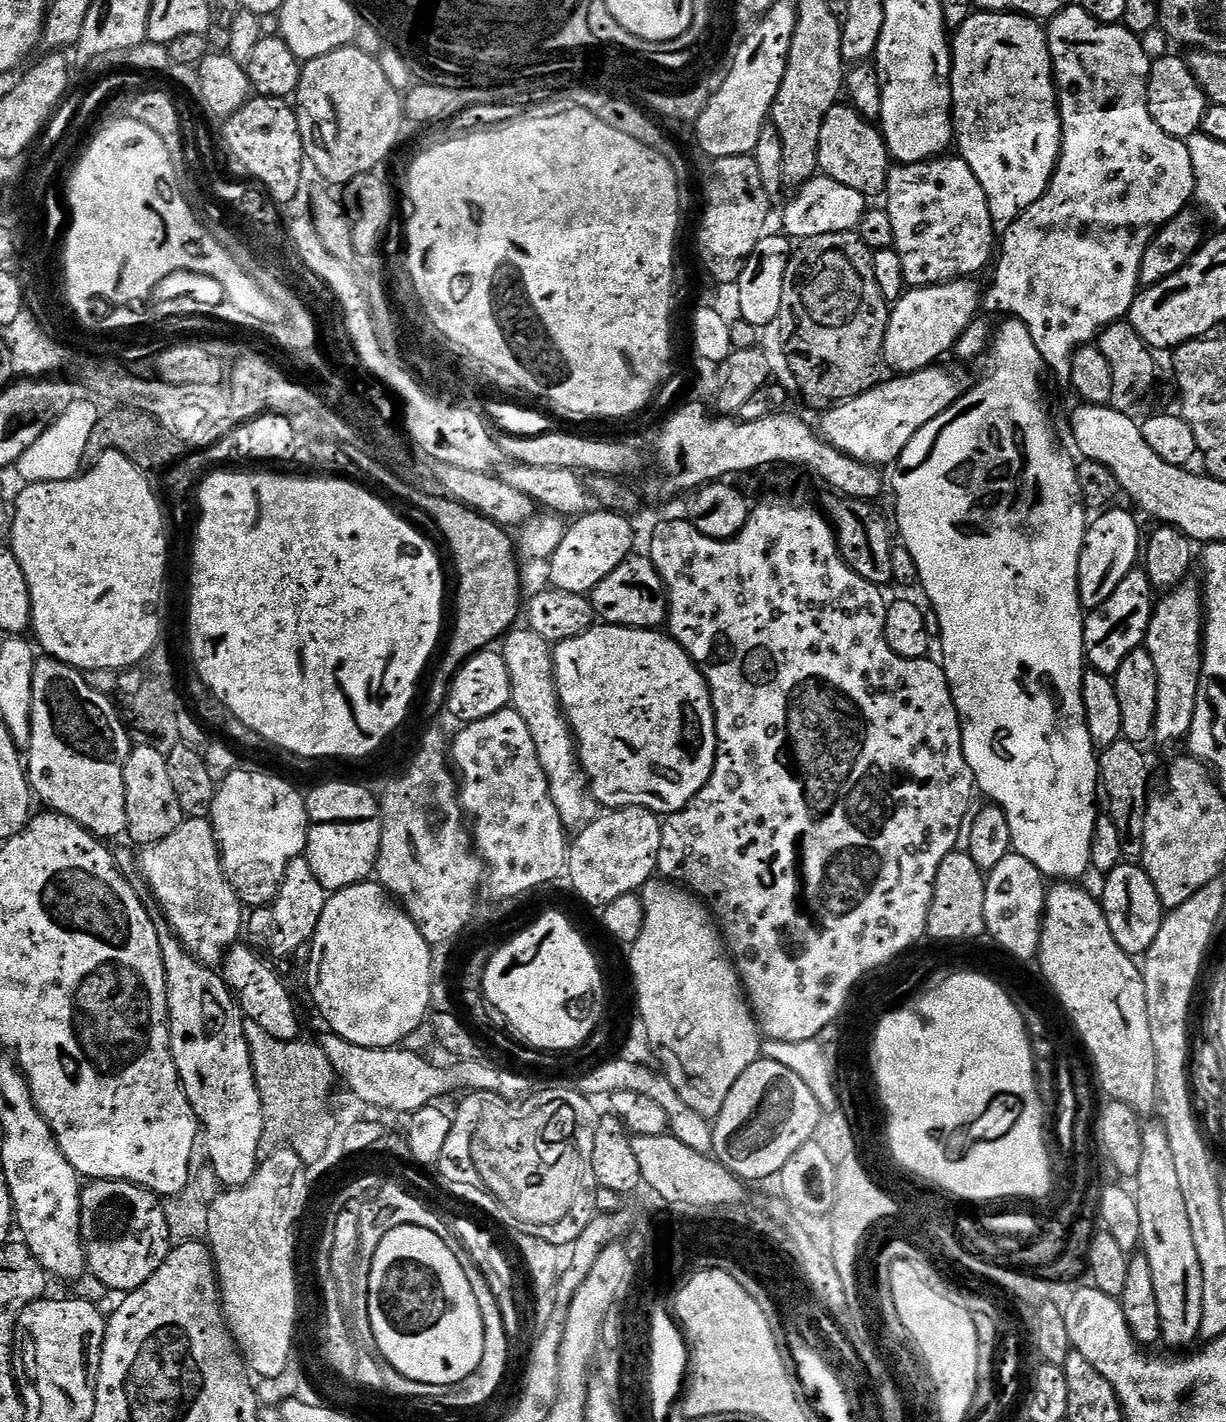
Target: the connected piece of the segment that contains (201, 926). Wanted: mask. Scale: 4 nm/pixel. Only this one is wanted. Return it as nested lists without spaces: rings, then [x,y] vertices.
[[[185,818],[171,834],[149,844],[152,845],[144,856],[142,852],[138,864],[157,902],[164,907],[163,919],[197,960],[209,966],[219,965],[228,949],[241,939],[244,916],[236,891],[224,877],[211,819]]]

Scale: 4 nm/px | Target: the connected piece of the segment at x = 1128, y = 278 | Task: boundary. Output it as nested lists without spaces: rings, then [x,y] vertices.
[[[1069,6],[1051,17],[1046,24],[1048,49],[1052,55],[1052,70],[1056,77],[1056,91],[1060,102],[1060,121],[1062,122],[1062,142],[1060,143],[1060,160],[1056,164],[1056,173],[1052,176],[1046,194],[1042,194],[1025,212],[1008,228],[1003,229],[1002,239],[998,244],[996,277],[992,280],[992,289],[986,292],[986,304],[1000,312],[1008,312],[1009,317],[1021,320],[1038,346],[1038,354],[1045,365],[1052,367],[1052,372],[1065,386],[1071,385],[1070,366],[1072,355],[1082,344],[1091,344],[1104,331],[1107,324],[1115,324],[1128,315],[1138,289],[1141,287],[1140,267],[1142,254],[1146,250],[1153,231],[1174,218],[1183,208],[1189,207],[1196,190],[1194,166],[1190,158],[1187,143],[1177,136],[1166,134],[1148,109],[1148,73],[1152,71],[1152,60],[1146,49],[1140,45],[1141,37],[1131,32],[1120,22],[1105,22],[1096,19],[1084,8]]]

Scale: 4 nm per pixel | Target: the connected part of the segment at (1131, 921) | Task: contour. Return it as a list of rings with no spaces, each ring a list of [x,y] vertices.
[[[1122,862],[1104,877],[1104,889],[1098,892],[1100,905],[1104,908],[1106,922],[1110,922],[1110,934],[1114,934],[1114,942],[1122,946],[1122,950],[1133,958],[1143,957],[1144,951],[1154,942],[1158,930],[1162,926],[1166,910],[1158,898],[1158,890],[1154,890],[1154,882],[1148,877],[1148,871],[1136,862]]]

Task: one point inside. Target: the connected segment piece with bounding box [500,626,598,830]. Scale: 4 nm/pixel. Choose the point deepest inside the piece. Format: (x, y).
(528, 656)

